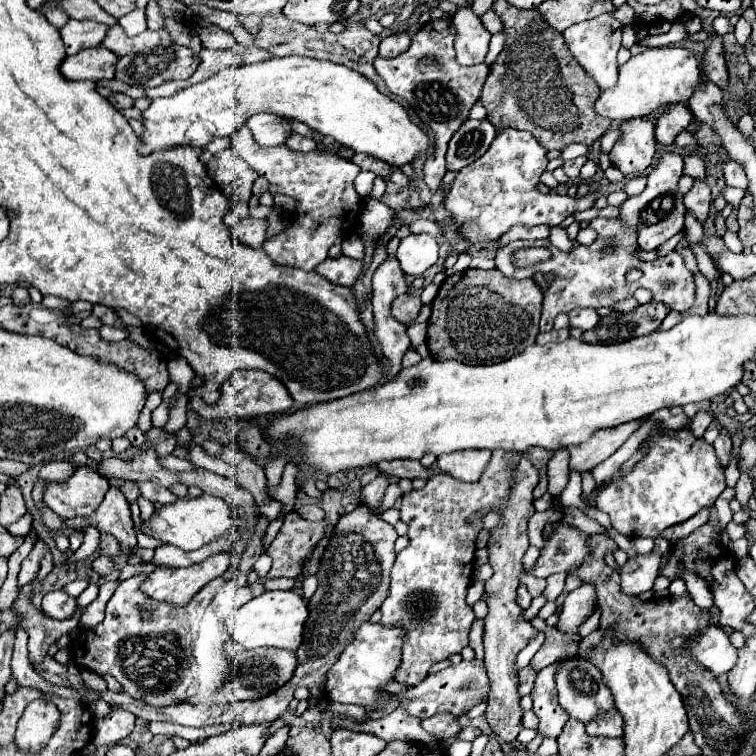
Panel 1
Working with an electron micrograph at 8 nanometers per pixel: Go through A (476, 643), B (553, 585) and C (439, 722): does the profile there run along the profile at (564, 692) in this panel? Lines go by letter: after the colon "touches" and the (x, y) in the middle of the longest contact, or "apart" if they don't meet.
A: apart
B: apart
C: apart

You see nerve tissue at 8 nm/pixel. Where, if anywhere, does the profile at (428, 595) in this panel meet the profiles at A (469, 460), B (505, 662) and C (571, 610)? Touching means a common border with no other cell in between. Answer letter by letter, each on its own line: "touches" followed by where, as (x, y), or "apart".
A: touches (462, 480)
B: touches (512, 486)
C: apart

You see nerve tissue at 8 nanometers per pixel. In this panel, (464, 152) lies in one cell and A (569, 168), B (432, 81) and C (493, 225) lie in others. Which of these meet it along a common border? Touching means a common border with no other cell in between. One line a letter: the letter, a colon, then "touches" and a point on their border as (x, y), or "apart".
A: apart
B: touches (448, 144)
C: touches (481, 155)

